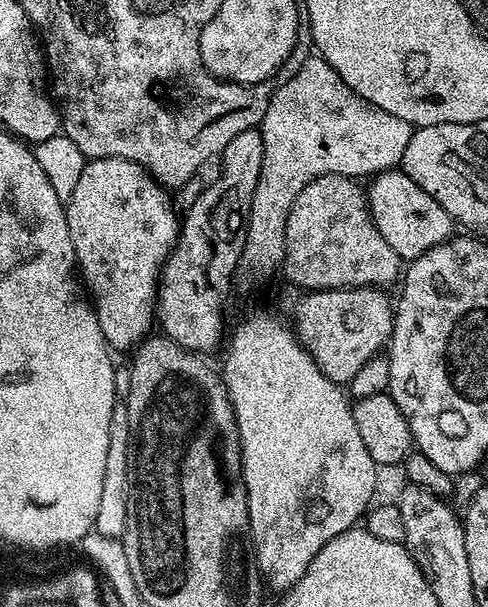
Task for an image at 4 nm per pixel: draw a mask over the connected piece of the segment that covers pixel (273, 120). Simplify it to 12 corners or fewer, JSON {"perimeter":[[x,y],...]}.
{"perimeter":[[312,55],[268,96],[258,179],[402,162],[411,123]]}

